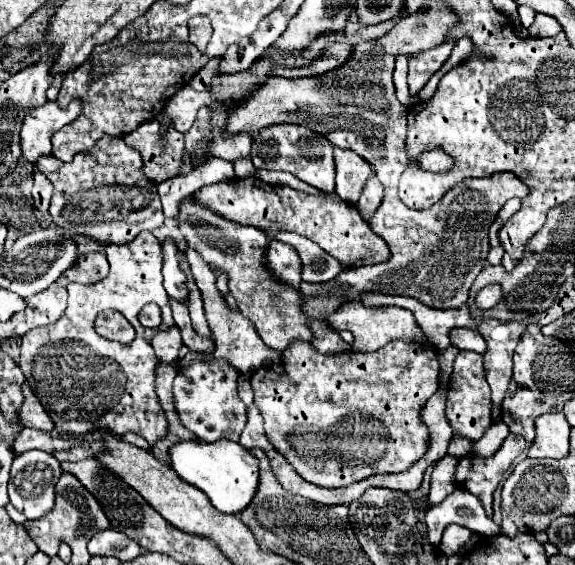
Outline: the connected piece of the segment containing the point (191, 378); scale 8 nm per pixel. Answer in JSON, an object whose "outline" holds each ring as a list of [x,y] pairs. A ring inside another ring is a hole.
{"outline":[[[211,359],[207,363],[191,363],[191,367],[183,367],[177,373],[173,383],[173,399],[175,409],[181,423],[195,433],[201,441],[213,443],[215,439],[231,439],[239,441],[239,435],[245,427],[245,403],[237,395],[237,377],[239,371],[231,367],[225,359]]]}

